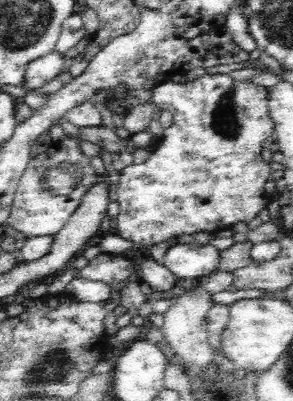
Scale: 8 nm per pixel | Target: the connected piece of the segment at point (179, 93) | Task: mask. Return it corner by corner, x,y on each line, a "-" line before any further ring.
207,72
205,75
200,76
192,81
185,83
173,82
168,79
164,82
160,82
153,88
153,97
151,102
156,104
159,110
168,110
172,113
173,120
170,127
164,129
164,135
161,137
162,142
156,150
151,151
148,159
139,165
128,165
123,169
120,174
119,183
116,186
116,194
118,195
117,201
119,202
119,215
117,216
117,234
122,238
129,240
134,246
150,247
152,245
166,240
166,238
172,238
172,236
189,235
194,232
209,232
215,233
223,228
231,227
236,222
248,223
252,220
257,213
265,207
266,193
264,186
266,182
270,180
270,174
272,169
270,165
262,159
261,149
264,140
274,135
274,125
272,119
268,117
268,107
266,107
266,92
267,88
254,85
249,81
238,81
232,79
227,72

